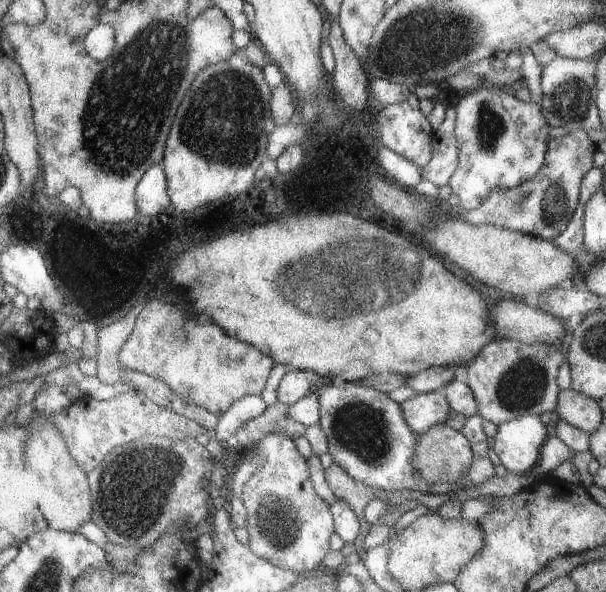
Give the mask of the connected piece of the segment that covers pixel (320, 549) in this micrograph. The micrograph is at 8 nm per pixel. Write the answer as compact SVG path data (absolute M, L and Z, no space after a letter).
M273 432L251 449L241 451L244 459L254 452L265 456L265 463L241 489L247 521L244 528L248 532L246 545L255 556L288 571L303 573L316 568L330 550L328 538L333 534L333 523L328 503L313 492L305 459L297 454L293 440Z

